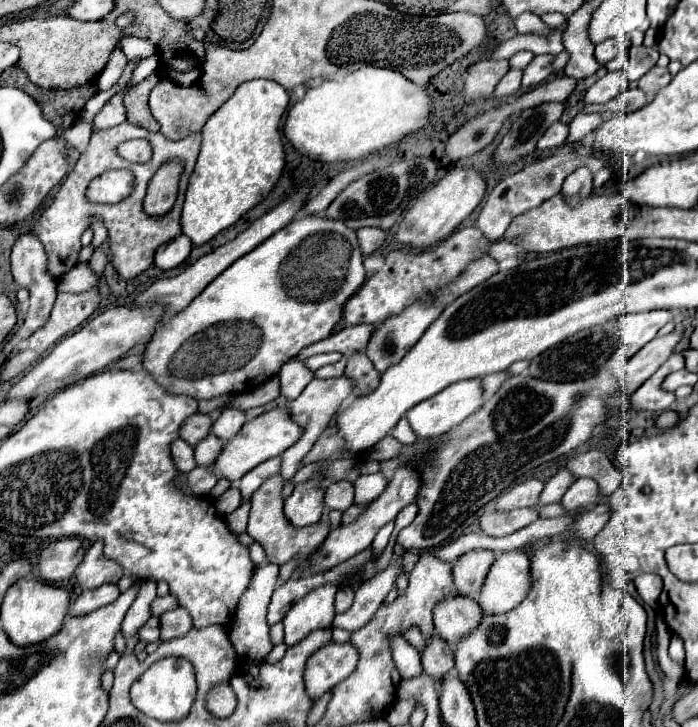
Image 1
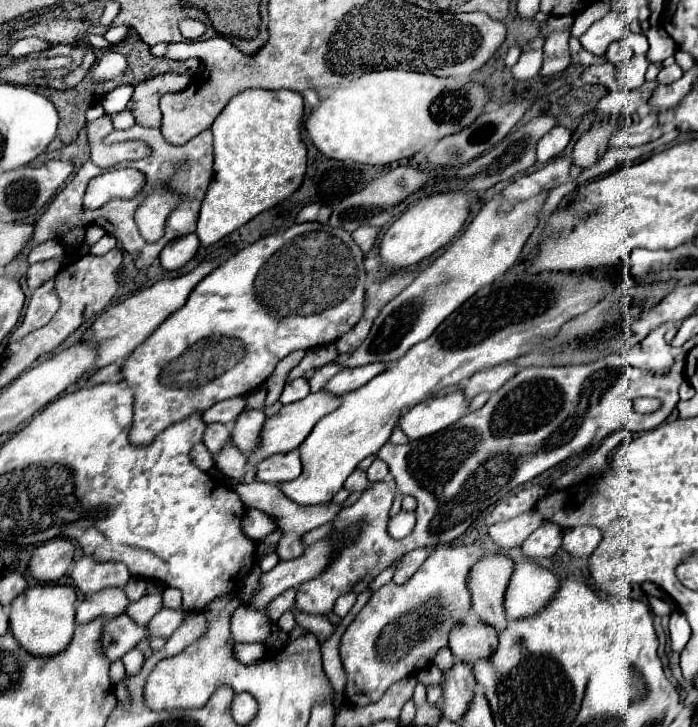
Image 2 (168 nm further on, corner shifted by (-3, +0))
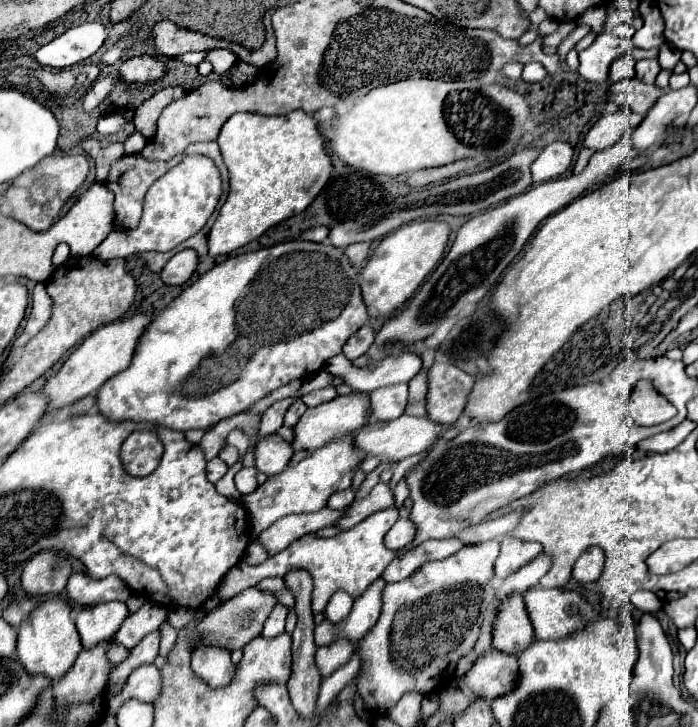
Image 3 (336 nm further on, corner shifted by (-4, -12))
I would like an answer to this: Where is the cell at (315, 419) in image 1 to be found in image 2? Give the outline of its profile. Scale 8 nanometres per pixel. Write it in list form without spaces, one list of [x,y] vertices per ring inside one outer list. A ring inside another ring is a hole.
[[[369,364],[369,366],[361,366],[361,368],[345,368],[339,374],[335,374],[325,386],[323,390],[335,396],[343,396],[351,390],[357,390],[361,386],[365,386],[373,376],[381,374],[387,366],[385,364]]]

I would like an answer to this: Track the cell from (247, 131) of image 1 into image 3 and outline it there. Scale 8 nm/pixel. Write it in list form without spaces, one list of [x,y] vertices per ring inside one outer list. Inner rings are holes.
[[[294,110],[286,116],[260,116],[260,114],[234,114],[222,126],[218,136],[220,152],[224,164],[230,172],[230,194],[226,204],[222,206],[218,220],[214,222],[208,234],[208,248],[210,256],[230,254],[248,242],[260,238],[266,230],[274,228],[276,224],[292,218],[294,214],[304,212],[326,186],[332,174],[332,160],[324,150],[324,138],[318,132],[314,118],[302,110]]]

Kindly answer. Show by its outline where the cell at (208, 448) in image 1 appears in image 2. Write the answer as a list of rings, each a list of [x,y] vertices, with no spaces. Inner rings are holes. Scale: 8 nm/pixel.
[[[227,442],[215,456],[213,456],[213,464],[219,472],[223,472],[223,476],[227,478],[235,478],[241,480],[243,478],[243,466],[245,466],[245,454],[231,442]]]

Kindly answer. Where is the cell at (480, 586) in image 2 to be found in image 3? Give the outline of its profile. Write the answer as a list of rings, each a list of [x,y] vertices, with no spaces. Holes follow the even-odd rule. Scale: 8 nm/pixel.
[[[522,594],[504,600],[494,624],[494,648],[504,654],[518,654],[534,642],[534,628]]]

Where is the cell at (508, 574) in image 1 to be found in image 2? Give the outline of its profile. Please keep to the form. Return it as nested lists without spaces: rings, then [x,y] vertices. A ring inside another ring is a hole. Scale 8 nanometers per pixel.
[[[533,560],[515,564],[509,586],[505,590],[507,620],[533,616],[555,594],[559,580]]]

